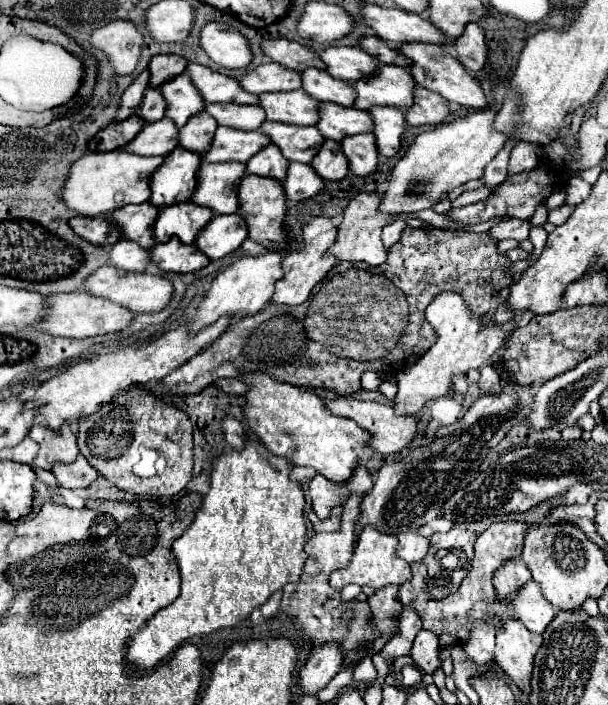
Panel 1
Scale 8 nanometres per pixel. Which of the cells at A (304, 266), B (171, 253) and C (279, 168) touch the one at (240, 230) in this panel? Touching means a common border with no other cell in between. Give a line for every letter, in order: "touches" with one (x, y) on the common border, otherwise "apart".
A: apart
B: touches (202, 252)
C: apart

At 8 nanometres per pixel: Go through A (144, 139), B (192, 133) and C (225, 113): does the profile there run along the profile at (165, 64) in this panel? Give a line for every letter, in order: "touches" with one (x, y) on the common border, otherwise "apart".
A: apart
B: apart
C: apart

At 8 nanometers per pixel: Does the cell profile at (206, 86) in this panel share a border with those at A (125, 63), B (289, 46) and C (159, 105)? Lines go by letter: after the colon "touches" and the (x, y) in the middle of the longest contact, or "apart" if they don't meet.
A: apart
B: apart
C: apart

